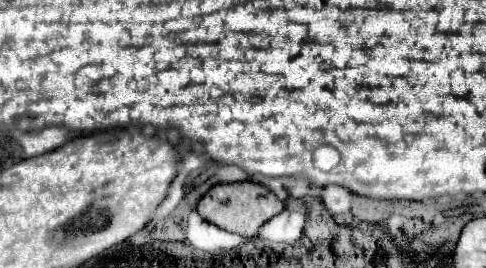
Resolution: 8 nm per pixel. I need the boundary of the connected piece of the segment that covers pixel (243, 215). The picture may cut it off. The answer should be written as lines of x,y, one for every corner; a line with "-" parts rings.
233,182
233,184
217,184
213,186
199,202
197,202
197,212
201,214
203,220
233,232
233,234
241,234
241,236
255,236
257,230
275,214
279,214
285,208
285,204
267,188
263,188
261,184
253,184
253,182

